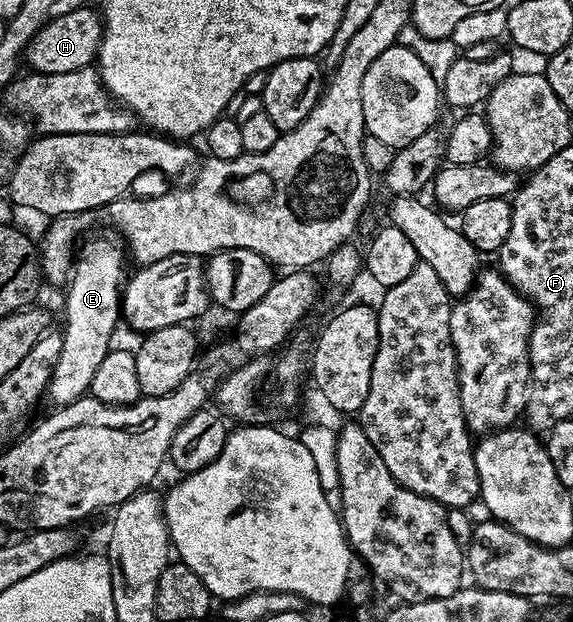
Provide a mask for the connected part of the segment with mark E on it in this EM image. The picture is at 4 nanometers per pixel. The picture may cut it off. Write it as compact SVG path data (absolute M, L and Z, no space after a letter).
M95 236L92 240L86 240L84 239L78 245L71 274L65 285L65 291L67 291L67 325L61 329L63 345L59 355L55 357L55 363L51 366L51 381L47 383L45 389L46 399L48 401L51 399L52 405L55 406L71 404L74 400L88 395L97 366L101 366L105 354L110 352L113 347L111 335L114 334L115 327L121 324L123 289L129 276L129 268L123 265L123 256L125 260L124 245L118 239L115 239L116 241L110 240L107 236Z

